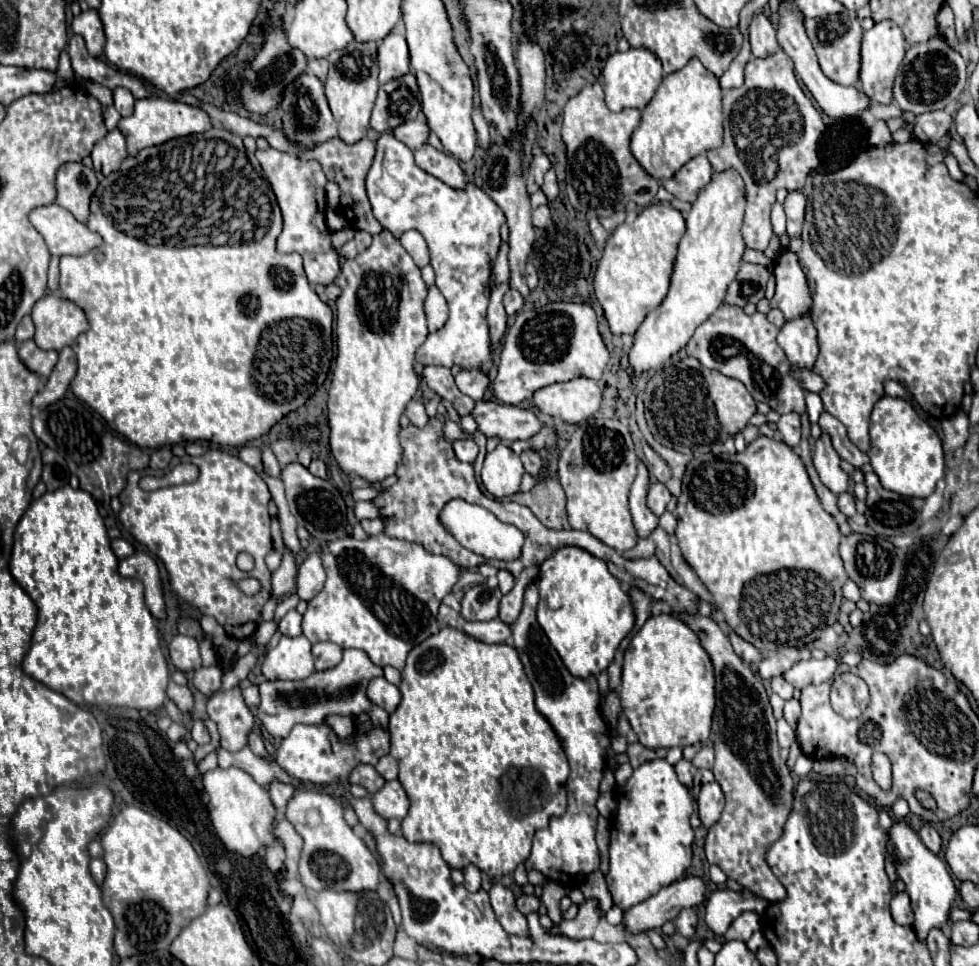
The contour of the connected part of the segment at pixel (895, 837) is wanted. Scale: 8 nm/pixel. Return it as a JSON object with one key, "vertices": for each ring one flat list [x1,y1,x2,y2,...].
{"vertices":[[896,821,892,825,888,851,894,855,898,875,906,883,906,893,910,895,910,901,912,901,914,931,924,941,930,929,934,927,942,929,950,921,950,907,956,897,956,885,946,869,946,863,938,855,928,851,920,841,920,837,904,821]]}

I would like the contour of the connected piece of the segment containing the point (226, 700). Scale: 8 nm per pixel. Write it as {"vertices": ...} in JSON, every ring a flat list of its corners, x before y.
{"vertices":[[240,687,214,693,208,699,208,715,218,725,224,749,238,751,248,743,246,735,254,725,254,715,246,707]]}

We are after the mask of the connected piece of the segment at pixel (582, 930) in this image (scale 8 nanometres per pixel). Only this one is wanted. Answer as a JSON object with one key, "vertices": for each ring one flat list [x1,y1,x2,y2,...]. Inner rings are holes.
{"vertices":[[586,899,580,905,578,915,572,921,562,921,560,927,552,927,552,933,566,935,570,939,588,939,592,937,598,921,602,919,602,911,596,899]]}

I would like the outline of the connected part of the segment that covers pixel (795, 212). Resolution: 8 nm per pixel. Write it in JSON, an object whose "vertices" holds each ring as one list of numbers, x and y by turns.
{"vertices":[[790,191,786,201,784,201,784,211,788,217,788,237,794,239,800,235,802,225,804,225,804,207,806,207,806,197,800,191]]}

